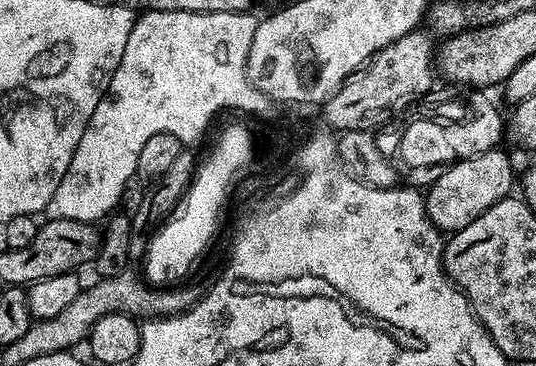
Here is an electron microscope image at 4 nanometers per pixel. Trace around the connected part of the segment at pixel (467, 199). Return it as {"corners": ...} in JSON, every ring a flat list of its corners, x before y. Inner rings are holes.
{"corners":[[495,148,445,167,425,191,426,211,434,229,443,232,463,230,476,220,476,216,484,216,492,204,511,197,513,186,515,189,514,166,502,148]]}

